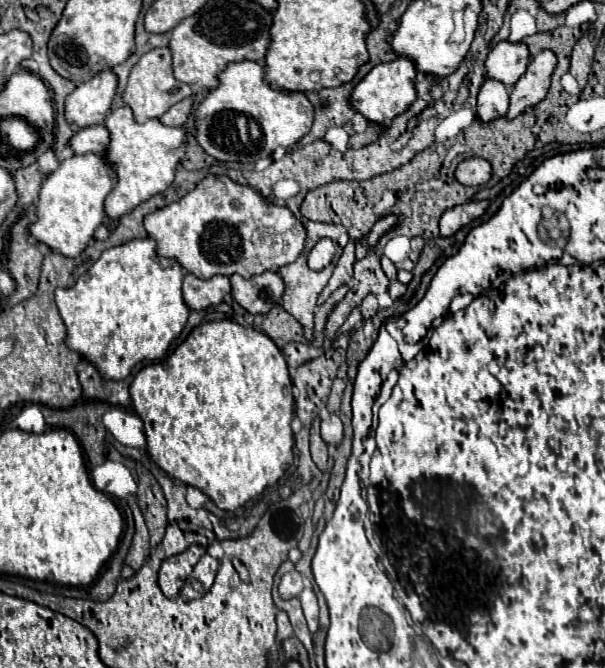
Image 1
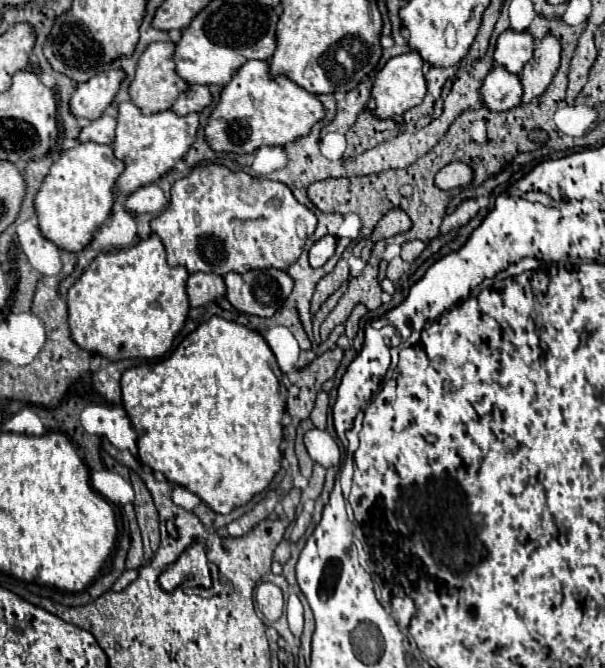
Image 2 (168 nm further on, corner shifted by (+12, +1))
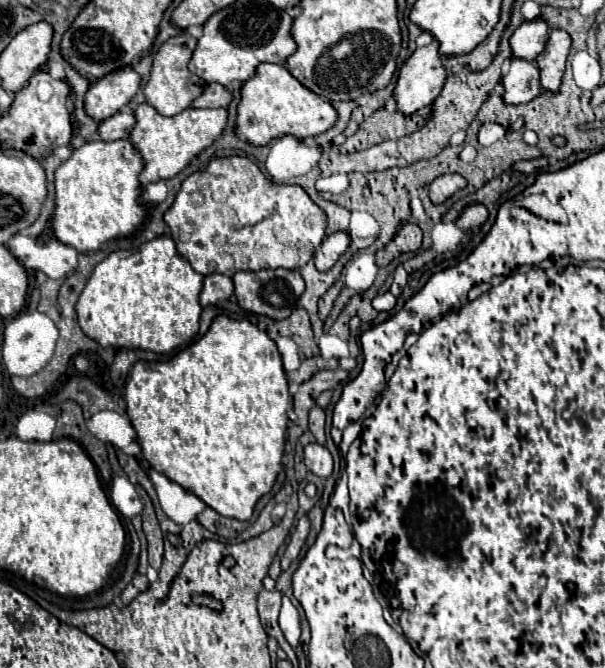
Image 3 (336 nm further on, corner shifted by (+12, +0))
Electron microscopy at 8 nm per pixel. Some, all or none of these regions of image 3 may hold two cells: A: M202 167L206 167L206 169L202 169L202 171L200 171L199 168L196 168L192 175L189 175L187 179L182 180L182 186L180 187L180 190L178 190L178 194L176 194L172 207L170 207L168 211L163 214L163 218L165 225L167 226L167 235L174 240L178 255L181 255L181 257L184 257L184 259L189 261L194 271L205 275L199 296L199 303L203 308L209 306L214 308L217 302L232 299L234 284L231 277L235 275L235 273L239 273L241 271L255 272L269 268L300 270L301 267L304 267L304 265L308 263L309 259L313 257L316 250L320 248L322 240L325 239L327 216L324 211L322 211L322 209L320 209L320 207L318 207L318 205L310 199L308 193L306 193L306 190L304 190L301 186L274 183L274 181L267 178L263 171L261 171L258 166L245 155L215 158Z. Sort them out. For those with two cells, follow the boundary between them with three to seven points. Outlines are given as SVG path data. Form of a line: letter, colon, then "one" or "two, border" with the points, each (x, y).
A: two, border (205, 276), (211, 272), (220, 272), (230, 278)

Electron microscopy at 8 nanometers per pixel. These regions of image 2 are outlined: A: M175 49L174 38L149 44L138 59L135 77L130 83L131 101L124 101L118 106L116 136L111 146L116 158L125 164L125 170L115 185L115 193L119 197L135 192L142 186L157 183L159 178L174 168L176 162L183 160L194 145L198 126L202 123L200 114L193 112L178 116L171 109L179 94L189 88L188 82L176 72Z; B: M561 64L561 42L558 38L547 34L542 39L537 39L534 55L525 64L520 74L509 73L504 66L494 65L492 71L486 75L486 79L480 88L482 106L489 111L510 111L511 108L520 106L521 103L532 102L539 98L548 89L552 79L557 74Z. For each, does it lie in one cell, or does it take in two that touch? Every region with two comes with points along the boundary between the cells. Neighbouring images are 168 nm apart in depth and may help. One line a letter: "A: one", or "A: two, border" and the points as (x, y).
A: two, border (131, 100), (146, 114), (170, 109)
B: two, border (519, 74), (520, 85), (523, 90), (521, 102)

